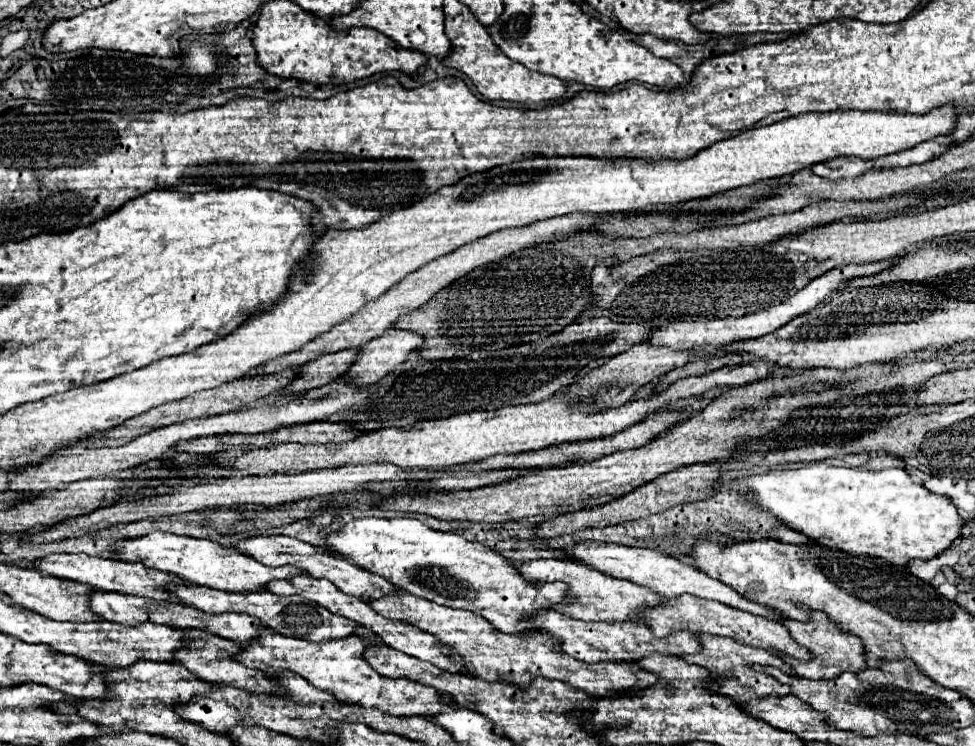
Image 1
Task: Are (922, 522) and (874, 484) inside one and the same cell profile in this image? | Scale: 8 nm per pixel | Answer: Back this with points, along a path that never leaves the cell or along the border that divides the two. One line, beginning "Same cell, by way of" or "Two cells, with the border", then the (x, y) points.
Same cell, by way of (910, 515), (889, 505)

